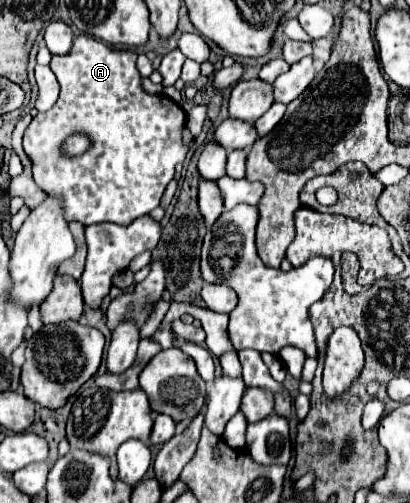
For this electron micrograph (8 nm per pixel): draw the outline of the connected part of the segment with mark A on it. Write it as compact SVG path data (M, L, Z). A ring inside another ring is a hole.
M79 35L67 55L53 55L51 71L55 73L61 95L53 109L37 113L23 135L23 149L33 161L33 179L41 191L61 201L67 221L79 221L85 227L93 223L119 223L129 225L137 217L151 213L159 207L167 183L173 179L175 165L181 163L189 151L183 141L185 111L167 95L149 95L141 87L141 77L135 67L137 53L129 49L113 49L103 41L89 35ZM73 133L85 133L93 145L79 157L65 157L59 153L61 143Z

